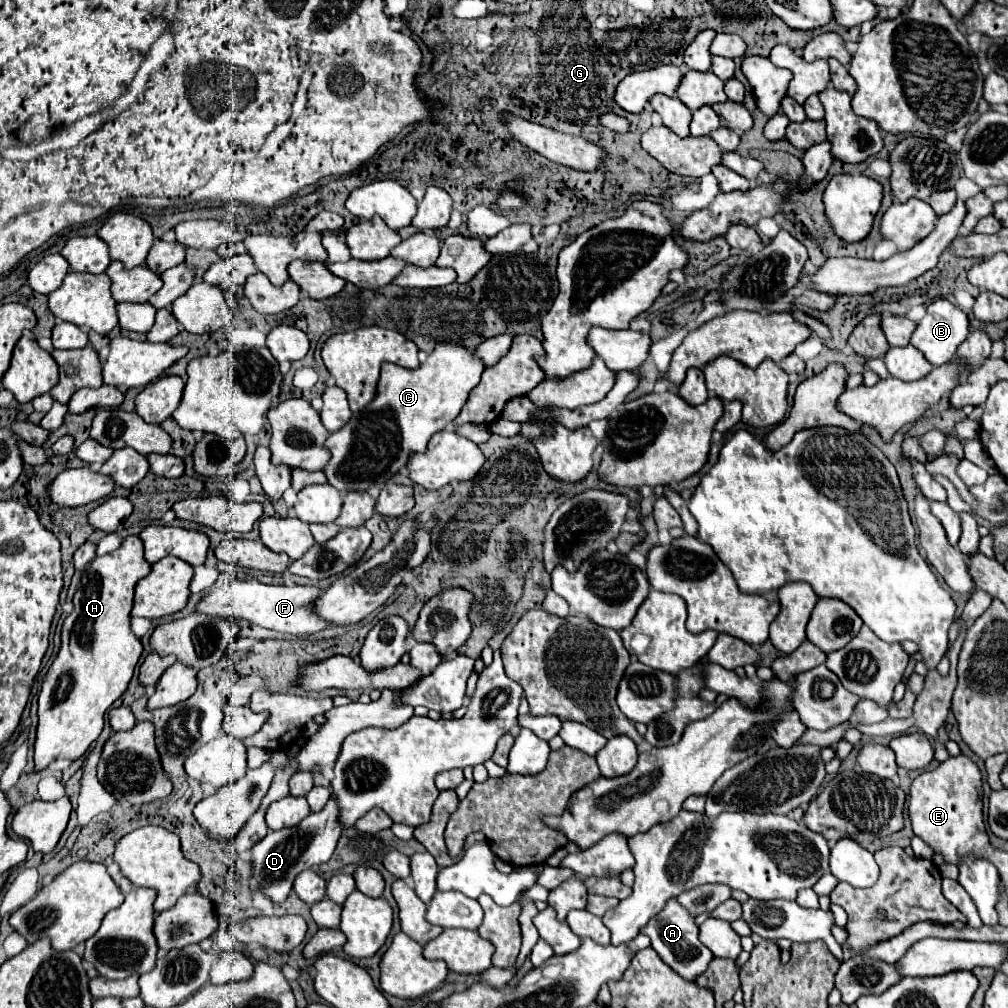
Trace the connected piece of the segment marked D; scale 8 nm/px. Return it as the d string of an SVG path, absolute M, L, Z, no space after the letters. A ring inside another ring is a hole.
M330 799L326 807L320 813L308 815L298 827L290 827L284 831L270 831L264 841L260 841L252 853L254 853L254 879L262 893L266 893L274 903L282 903L300 871L306 871L314 865L326 863L340 839L340 827L336 827L336 801Z

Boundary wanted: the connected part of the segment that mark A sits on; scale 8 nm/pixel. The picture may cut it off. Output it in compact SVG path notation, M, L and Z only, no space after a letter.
M676 897L668 899L664 909L656 917L652 917L640 929L640 933L648 935L652 939L652 949L660 955L660 959L664 963L674 967L678 971L678 975L682 975L684 979L692 979L694 981L696 977L700 977L706 971L706 967L714 959L712 951L708 951L708 947L704 947L700 943L700 939L698 939L698 925L694 921L694 915L686 907L682 907Z

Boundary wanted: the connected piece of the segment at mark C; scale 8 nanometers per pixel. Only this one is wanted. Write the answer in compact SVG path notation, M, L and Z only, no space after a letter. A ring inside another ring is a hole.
M438 343L416 369L384 363L376 399L328 437L328 449L332 451L332 459L324 469L328 483L340 491L366 491L374 483L386 483L406 465L410 453L426 451L428 439L456 419L482 371L484 361L456 343Z

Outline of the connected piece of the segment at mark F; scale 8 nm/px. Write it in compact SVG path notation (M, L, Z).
M234 579L222 587L210 589L208 595L198 601L194 613L222 617L222 619L230 619L230 617L246 619L252 625L260 625L260 627L274 629L280 633L304 637L304 635L312 635L312 633L318 633L328 627L326 623L320 623L320 619L316 619L316 615L312 615L312 611L308 611L308 607L312 605L312 599L316 599L316 595L320 595L320 589L310 587L310 585L264 585L256 579L252 579L252 581Z

